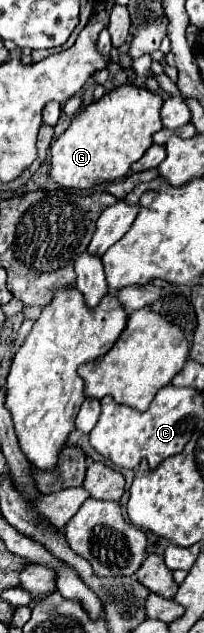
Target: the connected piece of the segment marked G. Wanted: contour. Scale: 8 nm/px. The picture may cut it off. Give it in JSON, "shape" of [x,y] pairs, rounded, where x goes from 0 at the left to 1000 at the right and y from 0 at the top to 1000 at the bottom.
{"shape":[[[608,133],[539,142],[392,177],[343,202],[255,227],[245,281],[294,294],[402,300],[608,281],[637,272],[637,262],[745,231],[745,212],[794,202],[784,171],[794,155],[716,136],[676,139],[657,133]]]}

